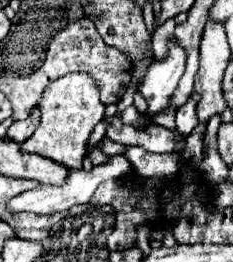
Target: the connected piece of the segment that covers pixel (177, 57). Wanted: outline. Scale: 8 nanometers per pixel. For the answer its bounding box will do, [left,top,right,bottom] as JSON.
[139,40,185,118]

